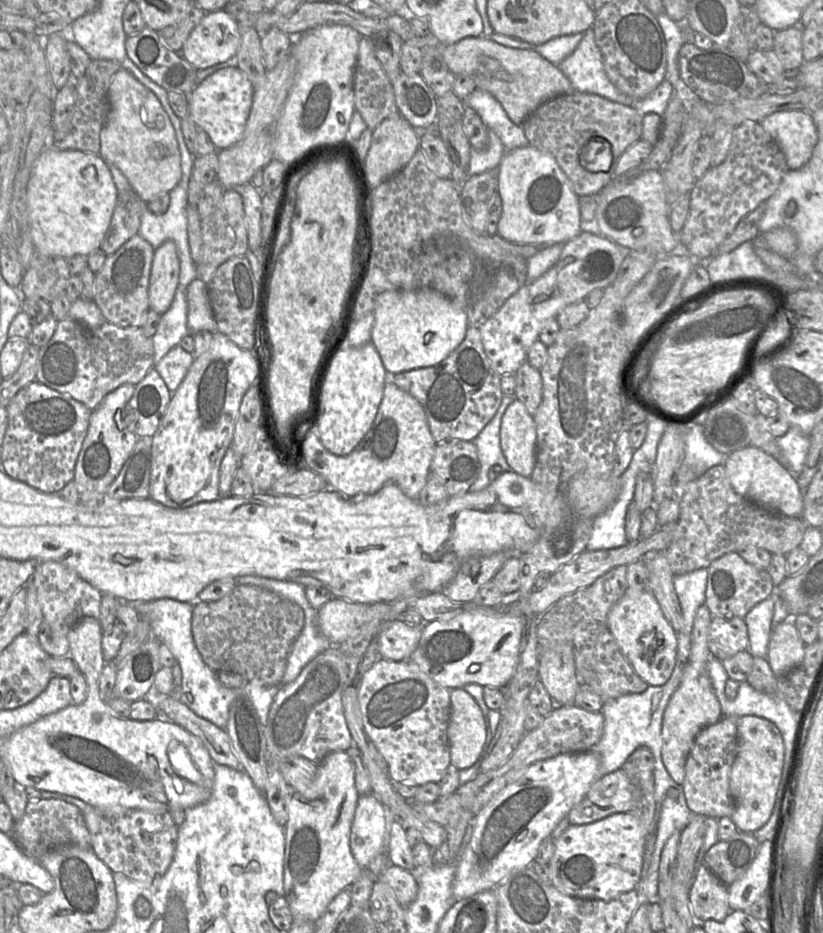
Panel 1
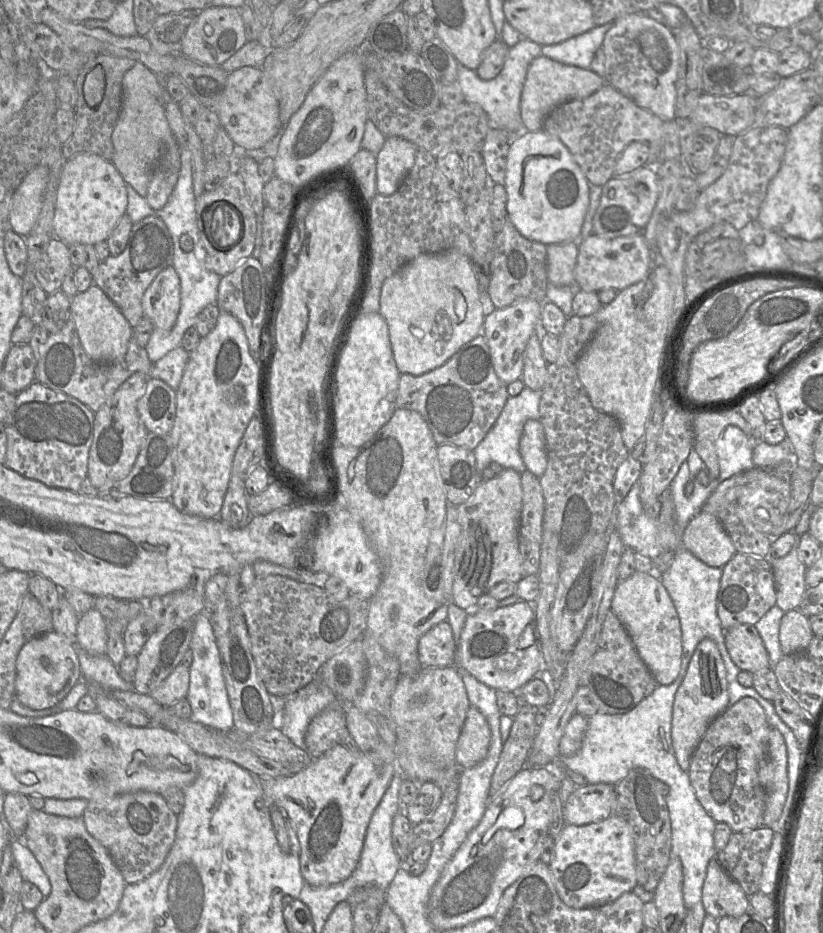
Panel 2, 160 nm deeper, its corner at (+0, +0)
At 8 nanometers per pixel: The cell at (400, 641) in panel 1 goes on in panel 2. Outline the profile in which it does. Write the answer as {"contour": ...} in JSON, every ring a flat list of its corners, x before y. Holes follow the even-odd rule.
{"contour":[[442,621,418,643,418,657,423,667,446,667,456,664,457,641,451,625]]}

